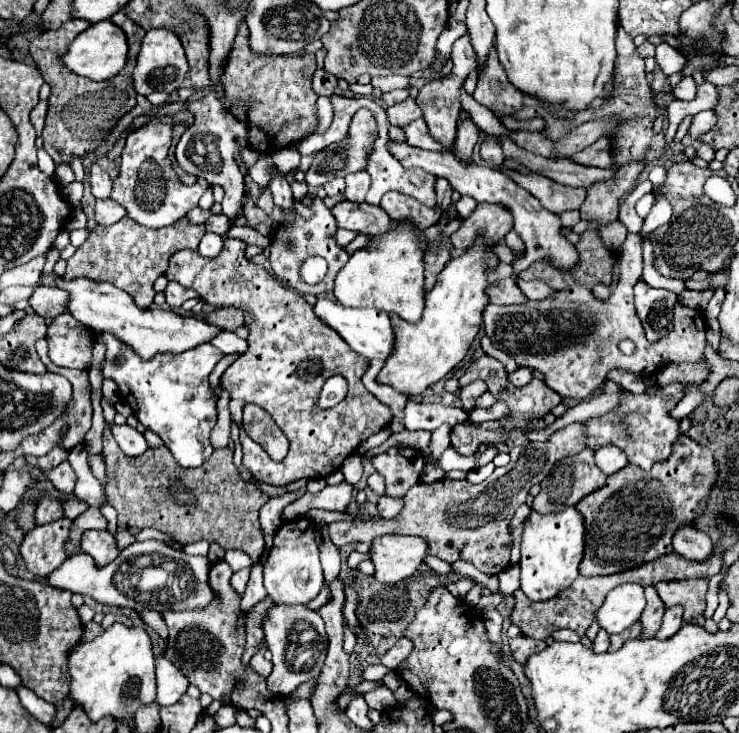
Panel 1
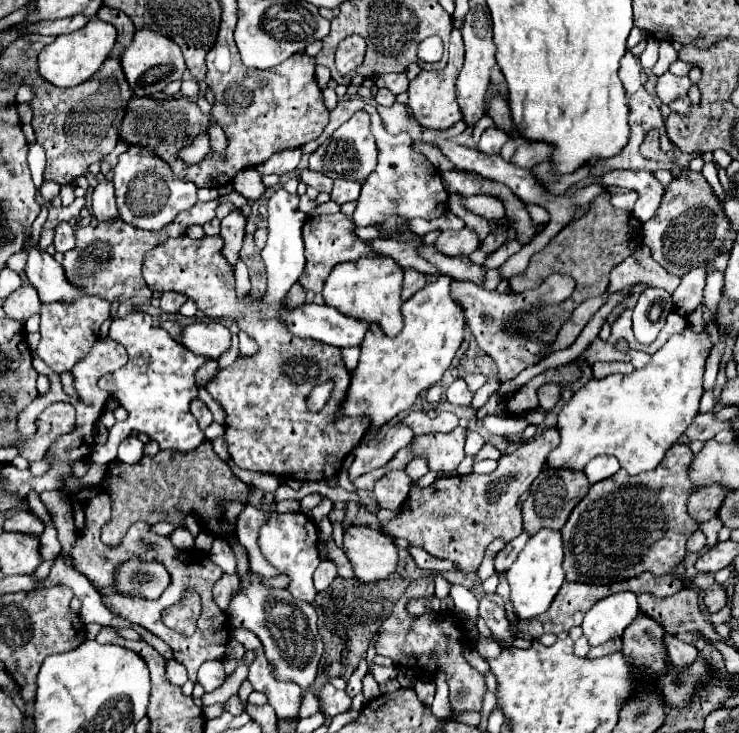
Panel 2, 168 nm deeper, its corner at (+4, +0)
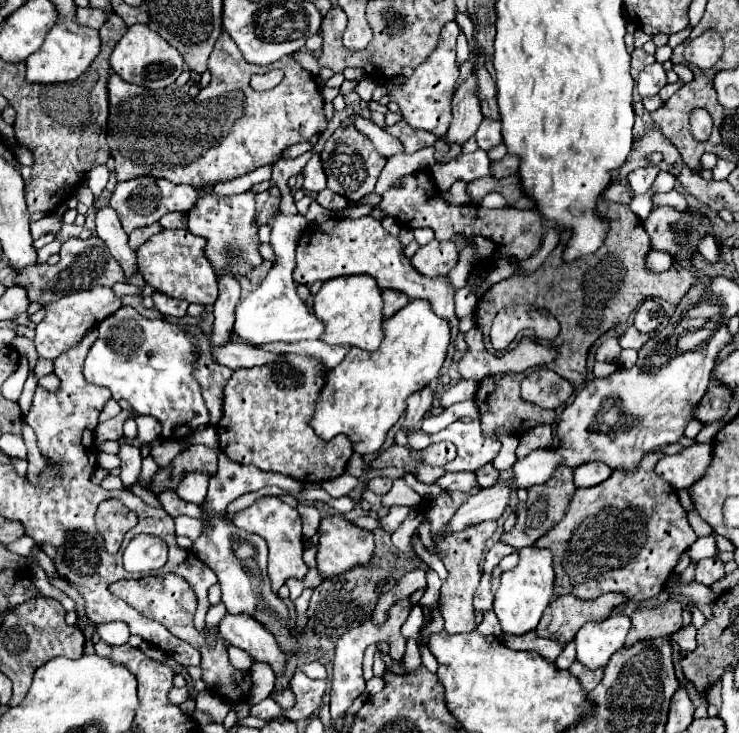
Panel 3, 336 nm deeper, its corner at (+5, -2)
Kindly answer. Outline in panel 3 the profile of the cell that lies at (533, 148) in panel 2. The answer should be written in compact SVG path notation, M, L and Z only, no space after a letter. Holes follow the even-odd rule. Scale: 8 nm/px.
M507 154L505 158L493 162L493 178L503 178L503 176L517 174L519 172L519 164L521 164L521 158L517 158L513 154Z

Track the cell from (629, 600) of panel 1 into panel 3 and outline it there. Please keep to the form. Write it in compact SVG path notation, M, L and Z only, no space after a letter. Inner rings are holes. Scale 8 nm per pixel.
M621 610L603 620L589 620L575 636L577 660L591 668L605 666L611 654L625 644L629 628L631 618Z

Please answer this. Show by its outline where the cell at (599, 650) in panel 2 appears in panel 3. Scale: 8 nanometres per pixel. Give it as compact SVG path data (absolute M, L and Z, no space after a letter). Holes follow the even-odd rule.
M573 662L573 666L569 668L569 672L573 672L573 676L577 676L577 678L581 680L581 684L583 684L585 690L593 690L593 688L601 682L601 678L603 678L603 670L605 670L605 668L589 670L589 668L583 666L581 662Z

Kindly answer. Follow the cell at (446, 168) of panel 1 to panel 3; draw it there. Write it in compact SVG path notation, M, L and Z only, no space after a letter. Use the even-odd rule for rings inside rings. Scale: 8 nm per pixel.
M466 287L458 290L455 295L455 312L457 316L461 319L473 314L478 302L479 298L470 291L467 291Z

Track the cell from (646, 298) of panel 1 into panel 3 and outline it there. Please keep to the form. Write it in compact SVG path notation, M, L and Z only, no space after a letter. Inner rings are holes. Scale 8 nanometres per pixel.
M645 300L639 310L635 312L635 318L633 318L633 324L639 332L651 332L655 328L659 328L659 324L663 322L665 318L665 312L661 306L655 304L655 300Z

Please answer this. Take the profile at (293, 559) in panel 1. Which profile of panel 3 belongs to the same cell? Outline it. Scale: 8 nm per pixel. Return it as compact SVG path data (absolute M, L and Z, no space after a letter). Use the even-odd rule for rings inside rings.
M265 496L253 502L253 506L249 506L243 512L237 512L235 516L231 516L233 524L241 530L247 530L251 534L259 534L267 540L269 546L269 578L271 578L271 586L273 590L279 590L279 586L283 586L283 582L287 578L297 578L303 580L305 574L309 572L307 564L303 562L303 532L301 532L301 516L295 508L287 506L285 502L281 502L279 498L273 496Z

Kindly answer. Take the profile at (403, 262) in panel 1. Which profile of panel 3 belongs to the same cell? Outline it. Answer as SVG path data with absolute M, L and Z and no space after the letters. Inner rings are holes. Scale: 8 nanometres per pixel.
M355 274L325 280L315 294L313 310L325 322L325 338L321 340L327 344L351 344L371 352L383 342L383 296L373 276Z

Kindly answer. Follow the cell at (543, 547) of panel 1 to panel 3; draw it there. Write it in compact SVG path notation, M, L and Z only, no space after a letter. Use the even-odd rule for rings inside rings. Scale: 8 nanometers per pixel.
M525 546L519 554L519 564L513 570L503 572L501 586L495 592L493 612L497 614L503 632L507 634L525 634L537 628L545 608L555 598L555 572L553 572L553 554L551 550L541 550L537 546Z

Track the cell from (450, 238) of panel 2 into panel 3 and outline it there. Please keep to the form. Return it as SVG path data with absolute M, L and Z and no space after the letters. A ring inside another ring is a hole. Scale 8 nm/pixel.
M433 240L417 250L417 254L411 258L413 266L425 274L425 276L437 276L437 274L449 274L459 260L457 246L449 240Z

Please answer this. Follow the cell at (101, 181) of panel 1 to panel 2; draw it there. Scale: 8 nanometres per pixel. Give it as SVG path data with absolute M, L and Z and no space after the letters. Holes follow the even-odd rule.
M100 182L92 192L92 214L98 222L110 222L118 218L112 182Z

